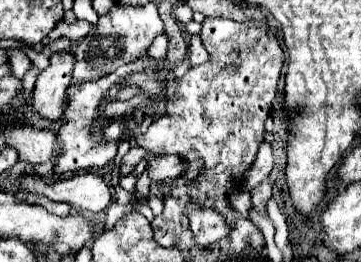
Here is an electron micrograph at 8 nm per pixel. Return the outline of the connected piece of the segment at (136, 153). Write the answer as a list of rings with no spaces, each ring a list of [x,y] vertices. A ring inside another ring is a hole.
[[[131,147],[129,151],[127,151],[127,155],[123,157],[123,161],[121,161],[121,167],[119,167],[119,175],[129,175],[131,171],[133,171],[133,167],[145,157],[145,155],[149,155],[147,151],[143,151],[141,147]]]

